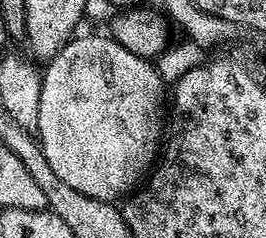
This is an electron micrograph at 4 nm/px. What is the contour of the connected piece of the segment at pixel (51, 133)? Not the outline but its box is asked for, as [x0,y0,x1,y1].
[36,35,166,201]

